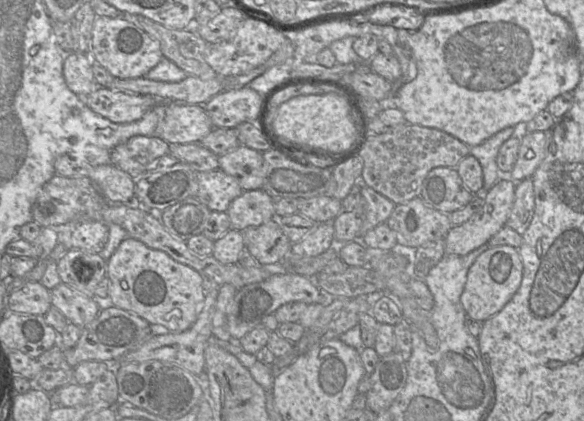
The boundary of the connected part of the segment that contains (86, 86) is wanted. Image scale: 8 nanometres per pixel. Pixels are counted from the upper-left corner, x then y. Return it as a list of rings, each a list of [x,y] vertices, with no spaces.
[[[66,53],[63,77],[67,87],[79,98],[96,91],[100,86],[95,81],[90,54]]]

